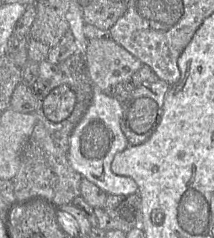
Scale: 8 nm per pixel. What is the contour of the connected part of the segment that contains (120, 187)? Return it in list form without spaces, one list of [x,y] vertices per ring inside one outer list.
[[[93,85],[91,106],[74,129],[67,153],[73,169],[107,194],[130,195],[138,193],[138,185],[131,177],[114,174],[111,169],[114,156],[129,146],[121,129],[122,114],[122,103]]]

